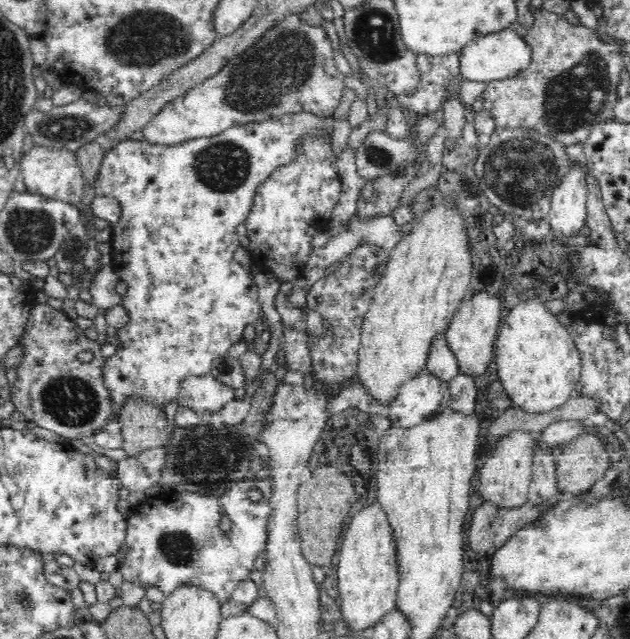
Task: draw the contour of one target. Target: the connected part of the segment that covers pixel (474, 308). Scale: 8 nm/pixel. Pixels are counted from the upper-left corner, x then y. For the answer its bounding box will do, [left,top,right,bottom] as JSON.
[447,292,503,376]

